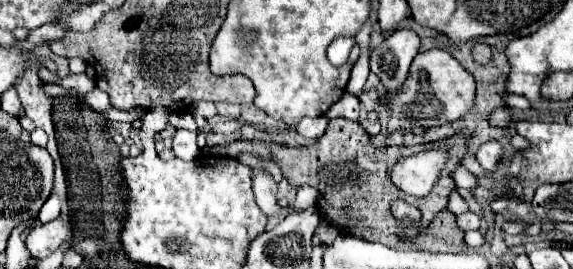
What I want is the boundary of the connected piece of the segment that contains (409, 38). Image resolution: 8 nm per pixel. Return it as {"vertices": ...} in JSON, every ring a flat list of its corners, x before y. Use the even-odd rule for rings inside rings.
{"vertices":[[398,28,370,52,370,70,382,80,388,96,406,82,408,68,418,54,418,48,418,34,410,28]]}

